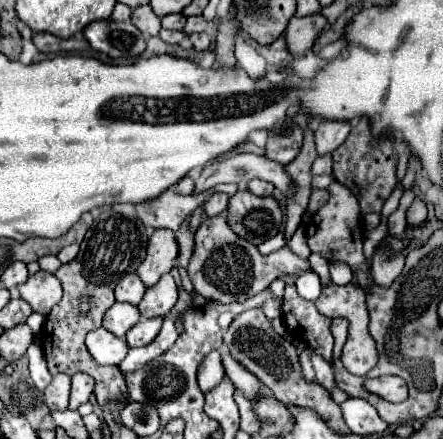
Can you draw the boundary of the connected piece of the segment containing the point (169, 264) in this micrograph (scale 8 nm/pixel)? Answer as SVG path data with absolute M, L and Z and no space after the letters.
M167 228L155 230L147 246L147 258L137 268L137 274L145 282L145 286L153 286L163 274L167 274L175 266L177 254L179 248L175 234Z

